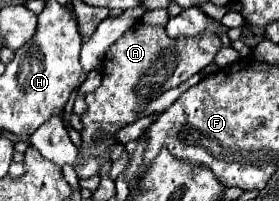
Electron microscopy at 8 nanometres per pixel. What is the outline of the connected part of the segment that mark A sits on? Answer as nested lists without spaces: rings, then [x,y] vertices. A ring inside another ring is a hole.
[[[137,23],[125,31],[107,51],[107,55],[113,55],[113,59],[103,61],[101,85],[87,95],[87,111],[81,115],[83,129],[79,147],[79,157],[83,163],[75,165],[77,179],[97,175],[101,165],[111,159],[109,149],[119,145],[115,133],[121,127],[135,123],[147,105],[161,93],[181,85],[203,67],[207,67],[215,59],[221,45],[221,39],[213,33],[171,39],[163,27],[151,27],[143,23]]]

